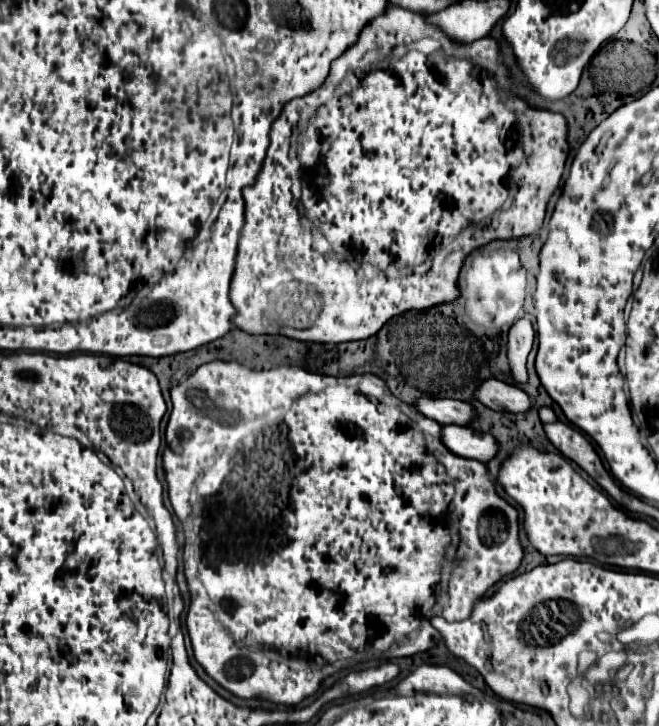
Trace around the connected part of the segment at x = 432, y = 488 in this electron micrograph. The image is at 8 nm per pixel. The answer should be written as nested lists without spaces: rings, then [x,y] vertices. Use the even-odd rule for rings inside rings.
[[[213,360],[213,362],[209,362],[209,364],[203,364],[203,366],[199,366],[199,368],[197,368],[197,370],[195,370],[195,372],[193,372],[193,374],[191,374],[191,376],[189,376],[189,378],[187,378],[187,380],[185,380],[185,382],[181,382],[181,384],[179,384],[179,386],[175,386],[175,388],[173,388],[173,390],[171,390],[171,400],[173,400],[173,410],[171,410],[171,416],[169,416],[169,424],[167,424],[167,430],[165,430],[165,438],[167,438],[167,450],[165,450],[165,452],[163,452],[163,466],[165,466],[165,474],[167,474],[167,488],[169,488],[169,496],[171,496],[171,504],[173,504],[173,510],[175,510],[175,515],[176,515],[176,517],[177,517],[177,518],[178,518],[178,520],[179,520],[179,522],[180,522],[180,523],[181,523],[181,525],[182,525],[182,528],[183,528],[183,530],[184,530],[184,532],[185,532],[185,543],[184,543],[184,545],[183,545],[183,549],[184,549],[184,554],[183,554],[183,558],[184,558],[184,565],[185,565],[185,569],[184,569],[184,573],[185,573],[185,577],[186,577],[186,579],[187,579],[187,583],[188,583],[188,588],[189,588],[189,593],[190,593],[190,600],[191,600],[191,601],[190,601],[190,606],[189,606],[189,612],[187,612],[187,630],[189,630],[189,638],[191,638],[191,644],[193,644],[193,652],[195,652],[195,658],[197,658],[197,662],[199,662],[199,664],[201,664],[201,666],[203,666],[203,668],[205,668],[205,670],[207,670],[207,674],[209,674],[209,676],[211,676],[211,678],[213,678],[213,680],[217,680],[217,682],[219,682],[219,684],[221,684],[221,686],[223,686],[223,688],[227,688],[227,690],[229,690],[229,692],[233,692],[233,694],[235,694],[235,696],[239,696],[239,698],[245,698],[245,700],[249,700],[249,698],[255,698],[255,696],[257,696],[257,698],[265,698],[265,700],[271,700],[271,702],[275,702],[275,704],[287,704],[287,706],[293,706],[293,704],[299,704],[299,702],[301,702],[301,700],[303,700],[303,698],[305,698],[305,696],[311,696],[311,694],[313,694],[313,692],[315,692],[315,690],[317,690],[317,688],[319,688],[319,684],[321,684],[321,680],[323,680],[323,678],[325,678],[325,676],[327,676],[327,674],[325,674],[325,668],[321,668],[321,667],[323,667],[323,666],[327,666],[327,664],[331,664],[331,666],[335,666],[335,668],[337,668],[337,670],[339,670],[339,668],[341,668],[341,664],[351,664],[351,662],[353,662],[353,664],[355,664],[355,662],[367,662],[367,660],[391,660],[391,658],[401,658],[401,656],[411,656],[411,654],[417,654],[417,652],[421,652],[421,650],[427,650],[427,648],[431,648],[431,646],[435,646],[435,644],[437,644],[437,640],[439,640],[439,636],[437,636],[437,632],[435,632],[435,630],[433,630],[433,628],[431,628],[431,624],[429,624],[429,620],[427,620],[427,618],[423,618],[423,616],[425,616],[425,614],[427,614],[427,612],[429,612],[429,610],[431,610],[431,608],[433,608],[433,604],[435,604],[435,584],[437,584],[437,582],[439,582],[439,576],[441,576],[441,568],[443,568],[443,560],[445,560],[445,558],[447,558],[447,560],[449,560],[449,564],[451,564],[451,580],[449,580],[449,584],[447,584],[447,606],[445,606],[445,610],[443,610],[443,612],[441,612],[441,616],[445,616],[445,618],[447,618],[447,620],[461,620],[461,618],[467,618],[467,614],[471,614],[471,602],[473,602],[473,600],[477,600],[477,598],[479,598],[479,596],[483,596],[483,594],[485,594],[485,592],[487,592],[487,588],[489,588],[489,586],[493,586],[493,584],[495,584],[495,582],[499,582],[499,580],[501,580],[501,578],[505,578],[505,576],[507,576],[507,574],[511,574],[511,572],[515,572],[515,570],[517,570],[517,566],[519,566],[519,562],[521,562],[521,558],[523,558],[523,548],[521,548],[521,544],[519,544],[519,536],[517,536],[517,530],[519,530],[519,524],[517,524],[517,510],[515,510],[515,508],[513,508],[513,506],[511,506],[511,504],[507,504],[507,502],[505,502],[505,500],[503,500],[503,498],[499,498],[499,496],[497,496],[497,492],[495,492],[495,486],[493,486],[493,482],[491,482],[491,480],[489,480],[489,476],[487,476],[487,468],[485,468],[485,464],[483,464],[483,462],[477,462],[477,460],[469,460],[469,458],[461,458],[461,456],[455,456],[455,454],[453,454],[453,452],[449,452],[449,450],[447,450],[447,448],[445,448],[445,446],[443,446],[443,444],[441,444],[441,440],[439,440],[439,424],[435,424],[435,422],[433,422],[433,420],[429,420],[429,418],[425,418],[425,416],[423,416],[423,414],[419,414],[419,412],[417,412],[417,410],[413,410],[413,408],[411,408],[411,406],[409,406],[409,404],[403,404],[403,402],[401,402],[401,400],[395,400],[395,398],[391,398],[391,396],[389,396],[389,392],[387,392],[387,390],[385,390],[385,382],[383,382],[383,380],[379,380],[379,378],[375,378],[375,376],[369,376],[369,374],[363,374],[363,376],[349,376],[349,378],[329,378],[329,376],[321,376],[321,374],[313,374],[313,372],[307,372],[307,370],[301,370],[301,368],[297,368],[297,366],[295,366],[295,368],[291,368],[291,366],[279,366],[279,368],[273,368],[273,370],[263,370],[263,372],[255,372],[255,370],[249,370],[249,368],[245,368],[245,366],[241,366],[241,364],[237,364],[237,362],[221,362],[221,360]],[[192,563],[201,563],[201,580],[203,580],[203,584],[205,584],[205,588],[207,588],[207,592],[209,592],[209,596],[211,596],[211,598],[213,598],[213,600],[215,600],[215,602],[214,602],[214,601],[213,601],[213,600],[210,600],[210,597],[209,597],[209,596],[208,596],[208,594],[207,594],[207,592],[204,592],[204,591],[205,591],[205,589],[204,589],[204,586],[203,586],[203,584],[202,584],[202,582],[201,582],[201,581],[200,581],[200,579],[199,579],[199,570],[198,570],[198,566],[199,566],[199,565],[191,565],[191,564],[192,564]],[[369,648],[371,648],[371,650],[375,650],[375,652],[383,652],[383,650],[385,650],[385,652],[383,652],[383,654],[377,654],[377,656],[367,656],[367,652],[365,652],[365,650],[369,650]],[[263,649],[273,649],[273,650],[279,650],[279,652],[280,652],[280,653],[281,653],[281,652],[287,652],[287,655],[286,655],[286,654],[282,654],[282,655],[284,655],[284,656],[286,656],[286,659],[285,659],[285,661],[284,661],[284,664],[281,664],[281,662],[279,662],[279,660],[278,660],[278,662],[275,662],[275,660],[271,660],[271,658],[267,658],[267,656],[265,656],[265,654],[263,654],[263,652],[261,652],[261,651],[262,651],[262,650],[263,650]],[[305,658],[306,658],[306,659],[307,659],[307,660],[308,660],[308,661],[309,661],[309,663],[311,663],[311,664],[312,664],[312,663],[314,663],[314,665],[315,665],[315,666],[316,666],[316,667],[317,667],[317,668],[307,668],[307,670],[300,670],[300,669],[301,669],[301,668],[302,668],[302,667],[303,667],[303,668],[304,668],[304,667],[305,667],[305,666],[304,666],[304,664],[305,664],[305,662],[304,662],[304,660],[305,660]]]

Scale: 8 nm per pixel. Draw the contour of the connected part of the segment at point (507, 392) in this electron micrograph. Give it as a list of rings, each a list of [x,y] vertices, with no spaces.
[[[489,378],[483,380],[475,388],[475,398],[493,410],[507,410],[507,412],[527,412],[531,406],[529,396],[513,384],[505,384],[501,380]]]

